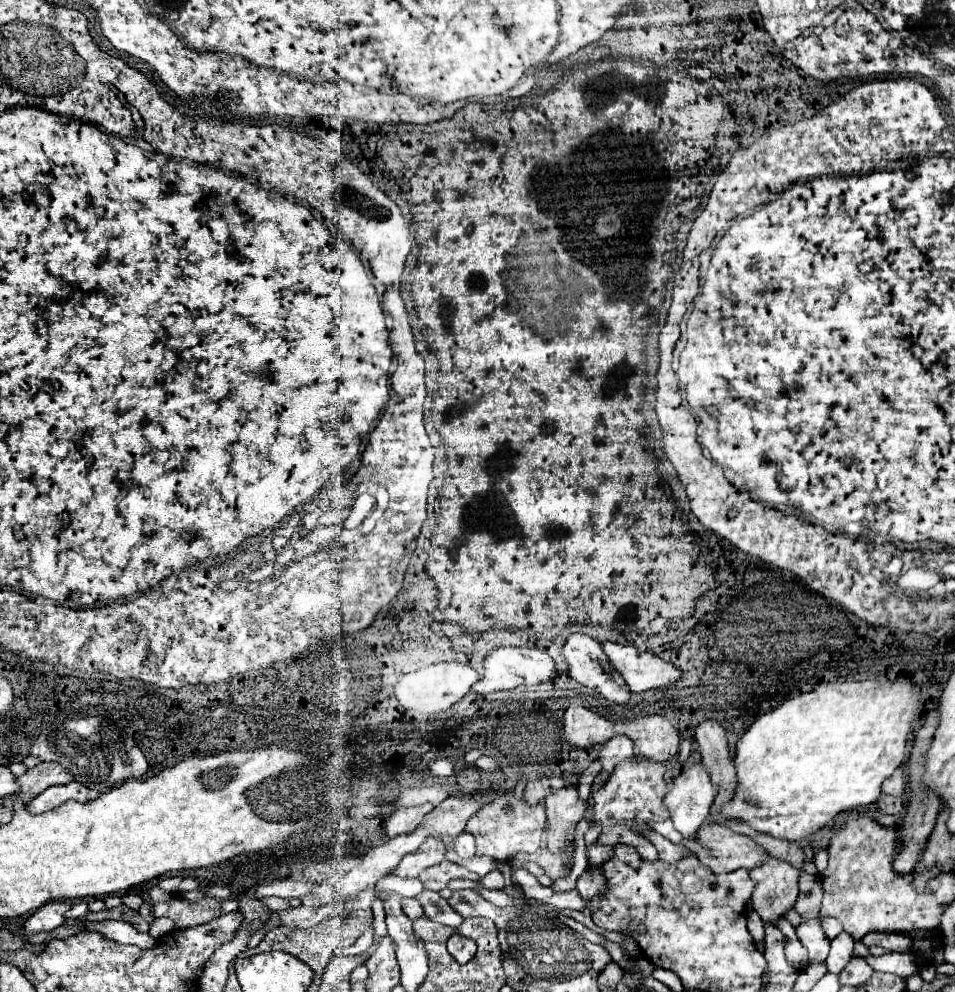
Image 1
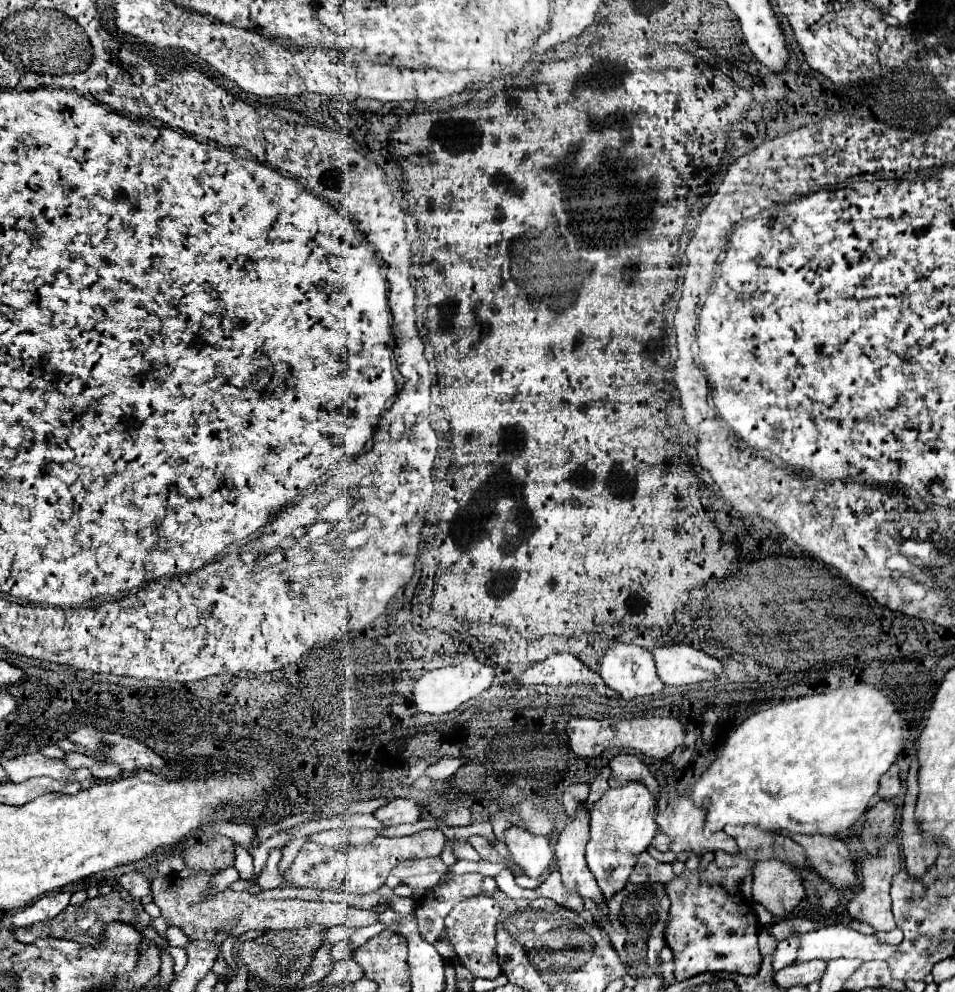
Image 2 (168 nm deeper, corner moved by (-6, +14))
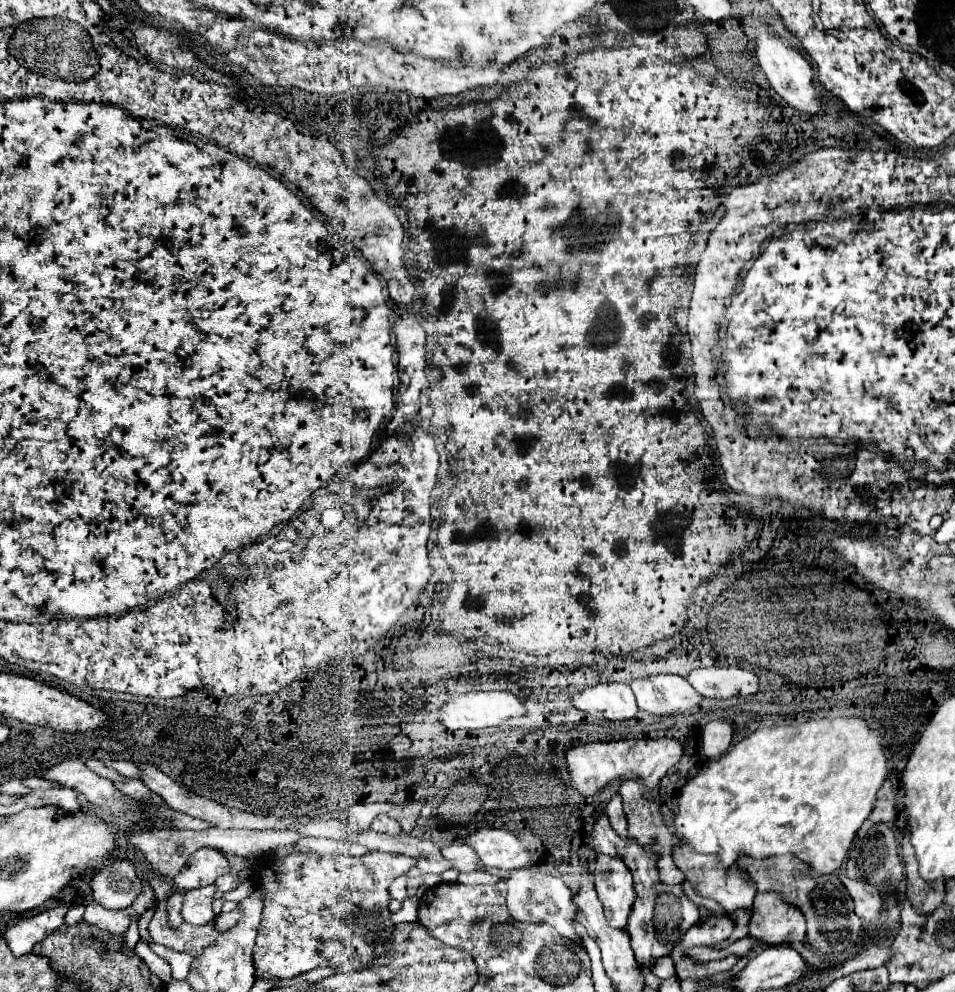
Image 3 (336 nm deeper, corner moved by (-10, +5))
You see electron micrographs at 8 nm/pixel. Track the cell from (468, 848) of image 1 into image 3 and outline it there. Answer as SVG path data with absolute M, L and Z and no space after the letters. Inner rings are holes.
M532 868L530 870L512 870L510 874L512 874L510 880L506 880L508 882L506 904L508 904L510 916L518 922L530 922L530 924L546 922L562 938L568 938L582 946L582 938L578 936L578 932L572 926L572 922L576 918L576 910L578 910L578 906L572 902L572 896L574 896L572 890L560 878L532 870Z

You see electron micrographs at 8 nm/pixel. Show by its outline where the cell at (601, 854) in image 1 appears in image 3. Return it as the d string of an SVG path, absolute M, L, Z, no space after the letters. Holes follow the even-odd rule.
M610 856L596 858L596 892L604 906L606 920L612 928L626 930L628 914L634 904L634 884L632 874L622 860Z

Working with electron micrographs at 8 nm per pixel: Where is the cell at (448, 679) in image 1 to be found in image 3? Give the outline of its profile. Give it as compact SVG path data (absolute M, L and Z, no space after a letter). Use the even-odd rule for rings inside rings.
M466 692L460 696L452 696L440 710L442 724L448 726L450 730L482 730L482 728L494 728L502 726L508 718L514 716L526 716L526 708L522 702L512 694L512 692Z

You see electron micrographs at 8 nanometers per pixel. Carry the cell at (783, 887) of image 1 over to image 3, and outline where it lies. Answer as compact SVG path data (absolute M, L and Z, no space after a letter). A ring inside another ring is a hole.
M760 892L760 894L756 894L753 902L753 915L749 924L749 934L752 934L758 940L762 940L762 942L766 942L766 944L770 944L770 946L780 946L780 944L782 946L794 946L794 948L798 948L798 951L810 965L815 965L819 968L827 967L824 962L824 956L819 957L817 953L816 957L805 946L806 920L804 920L802 912L796 906L790 906L790 904L782 902L776 892Z

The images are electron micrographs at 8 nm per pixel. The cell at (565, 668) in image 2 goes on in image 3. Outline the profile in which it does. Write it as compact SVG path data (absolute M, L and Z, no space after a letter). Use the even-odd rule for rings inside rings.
M596 684L570 696L570 702L592 716L606 720L630 720L640 710L628 684Z

